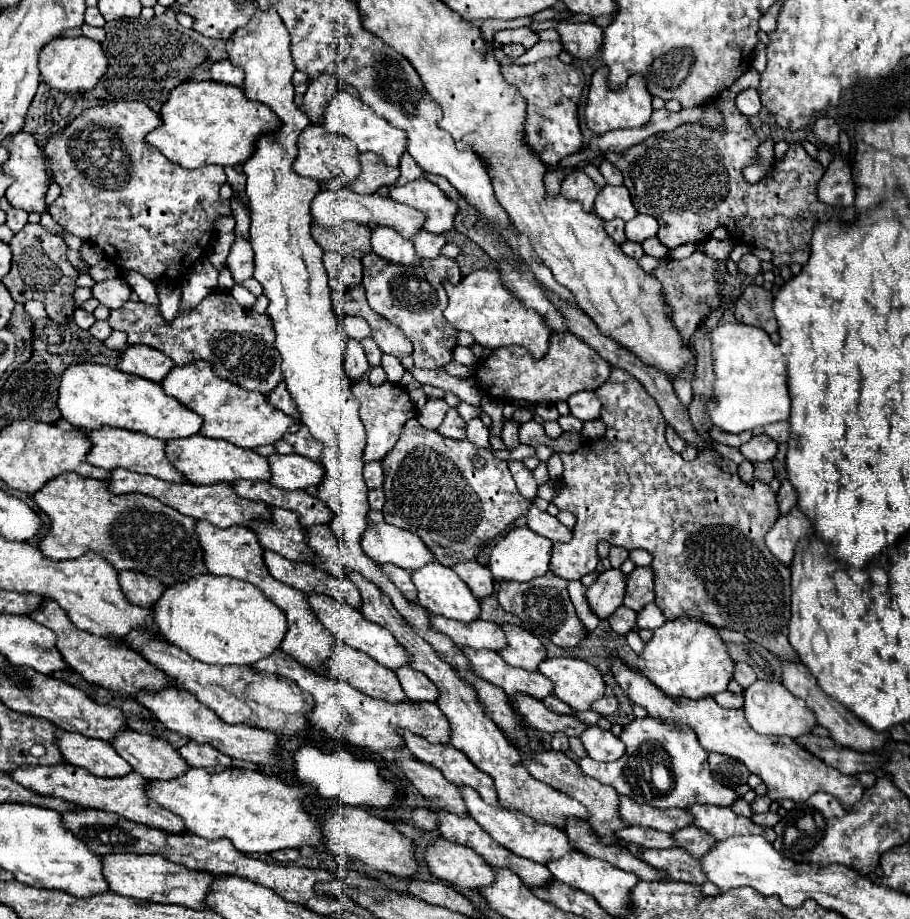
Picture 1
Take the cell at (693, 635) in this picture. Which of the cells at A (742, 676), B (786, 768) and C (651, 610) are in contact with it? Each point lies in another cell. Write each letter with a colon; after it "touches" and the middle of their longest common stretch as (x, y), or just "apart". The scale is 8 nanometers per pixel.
A: touches (733, 670)
B: touches (657, 687)
C: touches (660, 626)

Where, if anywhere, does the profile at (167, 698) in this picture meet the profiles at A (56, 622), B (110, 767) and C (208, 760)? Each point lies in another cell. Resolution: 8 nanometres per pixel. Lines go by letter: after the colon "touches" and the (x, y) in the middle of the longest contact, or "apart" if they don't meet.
A: touches (152, 691)
B: apart
C: touches (212, 746)

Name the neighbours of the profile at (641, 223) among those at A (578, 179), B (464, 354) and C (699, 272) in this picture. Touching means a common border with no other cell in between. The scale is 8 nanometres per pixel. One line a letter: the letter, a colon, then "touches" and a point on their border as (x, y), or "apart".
A: apart
B: apart
C: apart

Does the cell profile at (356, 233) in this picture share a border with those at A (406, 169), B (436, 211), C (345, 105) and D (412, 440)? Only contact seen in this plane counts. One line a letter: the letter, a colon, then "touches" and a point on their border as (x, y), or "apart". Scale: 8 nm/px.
A: apart
B: apart
C: apart
D: apart

